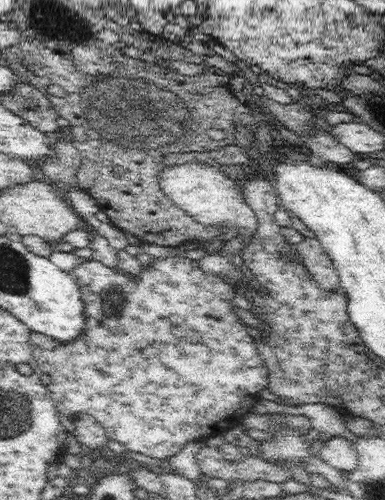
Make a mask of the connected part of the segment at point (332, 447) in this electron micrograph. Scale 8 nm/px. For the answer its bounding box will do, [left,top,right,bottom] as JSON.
[319,437,358,473]

